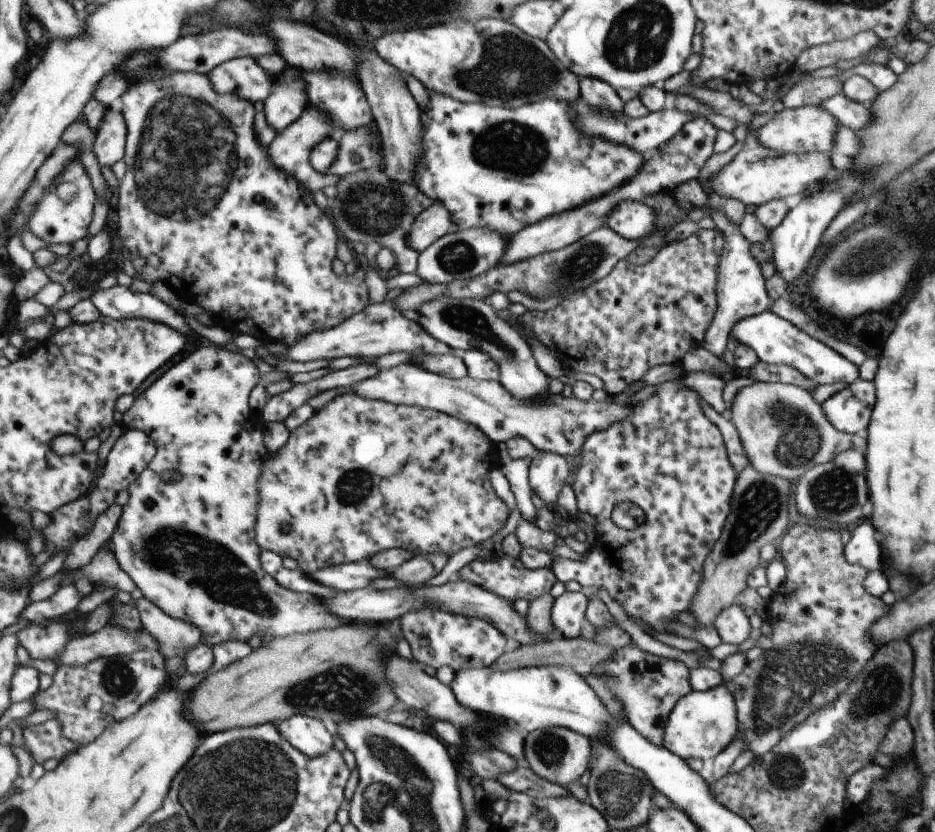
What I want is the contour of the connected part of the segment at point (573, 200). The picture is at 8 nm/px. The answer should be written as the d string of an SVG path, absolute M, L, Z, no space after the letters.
M431 92L429 110L423 112L423 154L415 184L430 199L439 200L450 214L453 228L489 229L509 238L527 225L568 211L619 188L646 163L647 154L628 146L583 135L575 126L570 106L545 99L514 109L463 103Z

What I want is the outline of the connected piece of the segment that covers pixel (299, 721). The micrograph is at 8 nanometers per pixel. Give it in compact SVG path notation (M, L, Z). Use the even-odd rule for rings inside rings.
M293 716L291 720L277 726L295 748L311 758L326 755L335 744L334 735L329 734L325 724L309 716Z

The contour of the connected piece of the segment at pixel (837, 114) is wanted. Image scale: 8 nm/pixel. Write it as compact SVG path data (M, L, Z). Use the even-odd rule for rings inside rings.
M842 92L820 103L834 116L841 127L861 132L874 119L870 111L870 103L858 103L849 100Z

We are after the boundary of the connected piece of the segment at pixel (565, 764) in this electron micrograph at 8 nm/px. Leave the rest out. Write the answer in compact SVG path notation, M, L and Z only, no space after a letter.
M565 727L543 728L539 732L529 732L523 738L523 754L529 770L547 782L564 787L585 772L587 762L590 762L589 756L592 756L591 750L585 736Z

